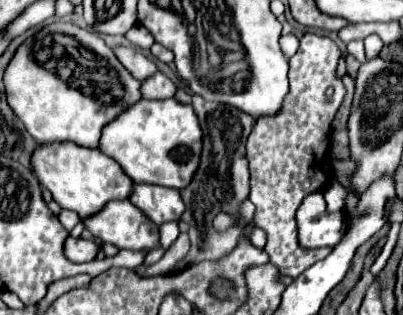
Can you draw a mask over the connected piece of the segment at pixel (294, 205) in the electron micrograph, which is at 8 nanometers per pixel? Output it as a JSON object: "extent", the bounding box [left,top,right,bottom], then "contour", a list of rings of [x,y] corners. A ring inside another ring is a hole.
{"extent":[247,33,345,275],"contour":[[[305,33],[299,43],[299,51],[289,61],[289,93],[285,95],[281,109],[273,117],[259,117],[247,141],[247,161],[251,171],[249,199],[255,205],[253,223],[267,231],[267,245],[263,251],[269,255],[269,263],[283,275],[299,275],[333,251],[333,247],[301,249],[297,241],[295,213],[309,193],[317,193],[329,183],[329,133],[335,113],[345,97],[345,85],[337,77],[341,51],[335,41],[323,35]],[[327,87],[335,89],[331,101],[325,101]]]}

